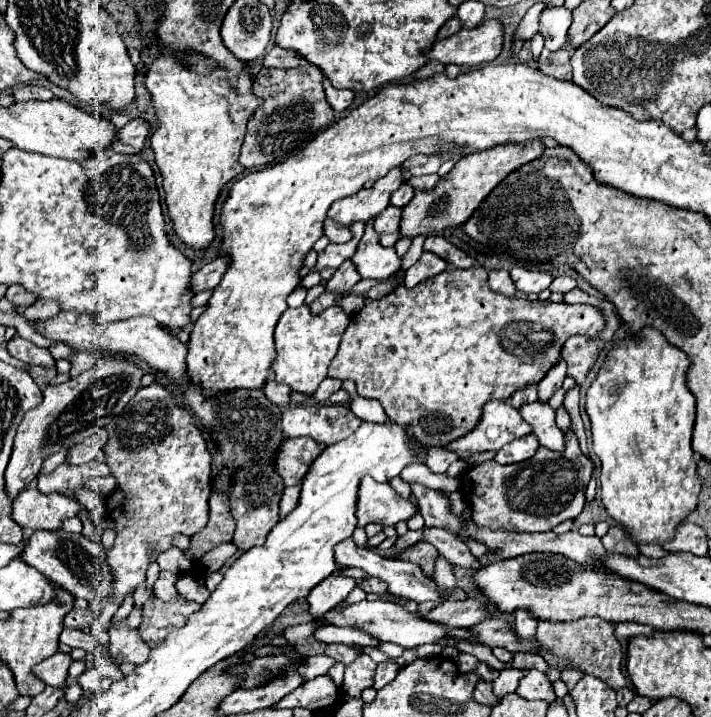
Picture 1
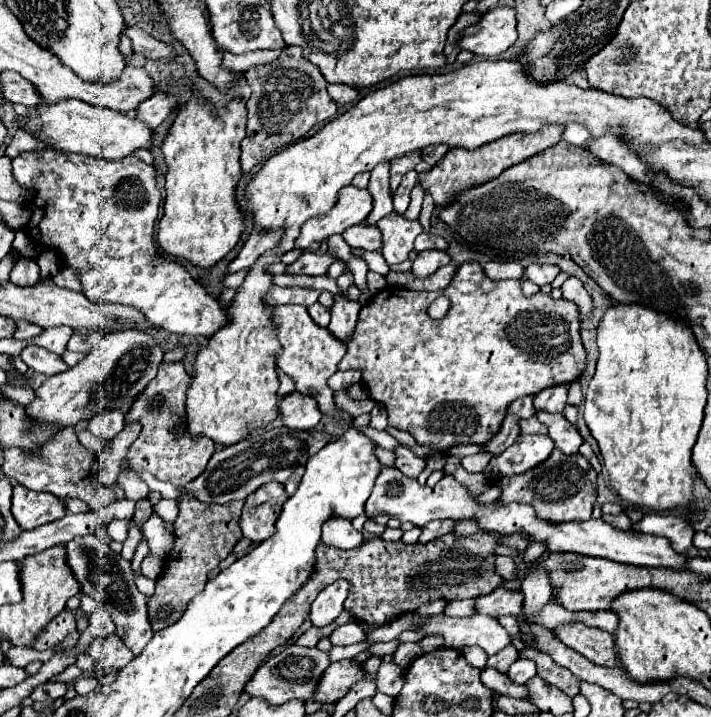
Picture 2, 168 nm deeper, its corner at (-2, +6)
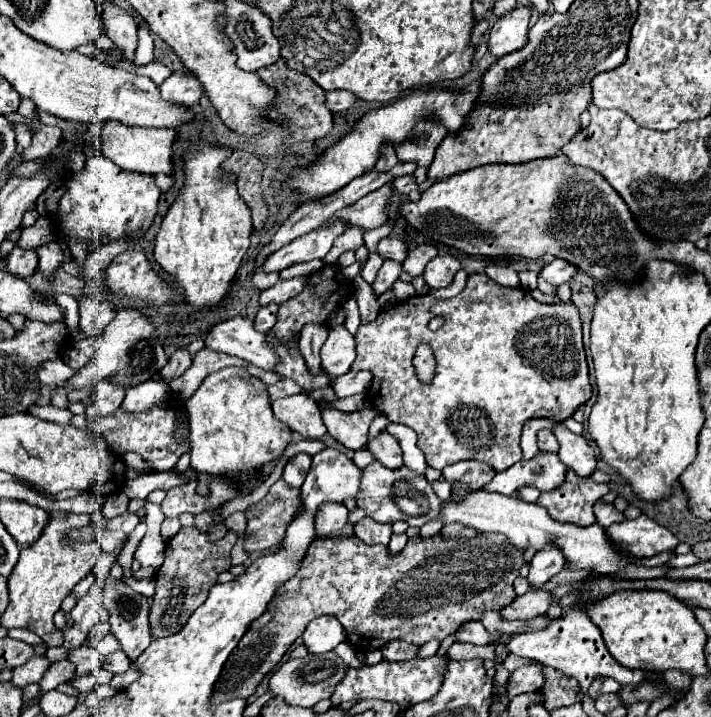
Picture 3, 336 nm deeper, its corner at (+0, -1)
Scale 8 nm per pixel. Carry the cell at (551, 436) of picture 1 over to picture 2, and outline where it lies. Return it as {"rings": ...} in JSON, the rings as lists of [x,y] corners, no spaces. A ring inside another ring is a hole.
{"rings":[[[538,412],[536,418],[548,428],[550,438],[554,440],[556,448],[564,454],[576,454],[580,444],[584,442],[578,428],[570,424],[562,414],[550,414],[550,412]]]}

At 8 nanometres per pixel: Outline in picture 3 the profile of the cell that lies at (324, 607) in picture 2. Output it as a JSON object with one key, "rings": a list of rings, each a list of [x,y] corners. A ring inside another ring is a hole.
{"rings":[[[322,615],[306,627],[302,639],[310,653],[324,653],[332,651],[338,643],[346,641],[346,633],[334,615]]]}

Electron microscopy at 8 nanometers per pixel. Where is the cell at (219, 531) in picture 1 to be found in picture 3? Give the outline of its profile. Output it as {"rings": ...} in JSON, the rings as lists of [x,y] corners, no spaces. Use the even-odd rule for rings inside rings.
{"rings":[[[182,527],[168,541],[164,563],[156,571],[156,595],[152,597],[150,605],[150,627],[154,637],[174,635],[186,625],[192,611],[206,601],[208,589],[216,583],[218,573],[230,569],[230,549],[236,545],[236,541],[238,535],[234,531],[228,531],[218,541],[210,541],[208,535],[196,527]]]}

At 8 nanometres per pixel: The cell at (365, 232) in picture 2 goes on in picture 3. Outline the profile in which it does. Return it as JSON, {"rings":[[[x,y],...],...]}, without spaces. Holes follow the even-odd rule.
{"rings":[[[384,237],[378,241],[376,245],[376,253],[384,259],[396,259],[396,261],[404,261],[408,247],[404,241],[400,239],[392,239],[392,237]]]}

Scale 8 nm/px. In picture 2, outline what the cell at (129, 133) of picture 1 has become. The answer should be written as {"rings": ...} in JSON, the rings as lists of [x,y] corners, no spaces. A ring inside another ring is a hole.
{"rings":[[[156,92],[148,100],[144,100],[136,112],[136,116],[146,122],[150,128],[158,128],[160,122],[178,106],[178,100],[168,92]]]}

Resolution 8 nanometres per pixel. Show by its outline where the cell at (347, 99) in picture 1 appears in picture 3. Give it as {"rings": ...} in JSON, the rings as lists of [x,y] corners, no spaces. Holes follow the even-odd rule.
{"rings":[[[328,91],[326,93],[326,107],[334,113],[346,111],[354,101],[356,101],[356,97],[350,91]]]}

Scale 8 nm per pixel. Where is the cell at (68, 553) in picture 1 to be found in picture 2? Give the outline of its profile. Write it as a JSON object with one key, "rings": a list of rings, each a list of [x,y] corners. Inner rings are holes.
{"rings":[[[96,534],[74,538],[66,544],[66,550],[68,564],[76,580],[80,582],[84,594],[90,594],[98,602],[98,606],[112,616],[112,622],[116,624],[116,634],[134,654],[140,654],[144,646],[152,640],[154,632],[148,622],[148,598],[136,588],[130,562],[124,560],[120,554],[112,552],[108,546],[104,546]]]}

